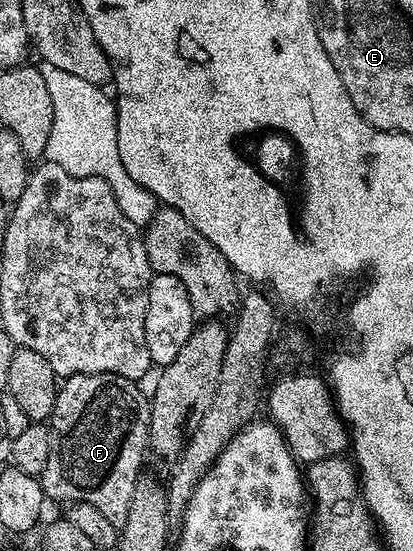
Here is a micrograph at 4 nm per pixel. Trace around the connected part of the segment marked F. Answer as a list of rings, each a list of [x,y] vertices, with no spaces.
[[[111,372],[100,374],[76,374],[61,381],[54,413],[50,415],[52,454],[48,454],[48,466],[40,477],[42,494],[47,501],[66,500],[96,506],[108,522],[123,525],[128,518],[132,494],[143,475],[142,455],[148,452],[150,439],[150,401],[138,389],[137,383]]]

